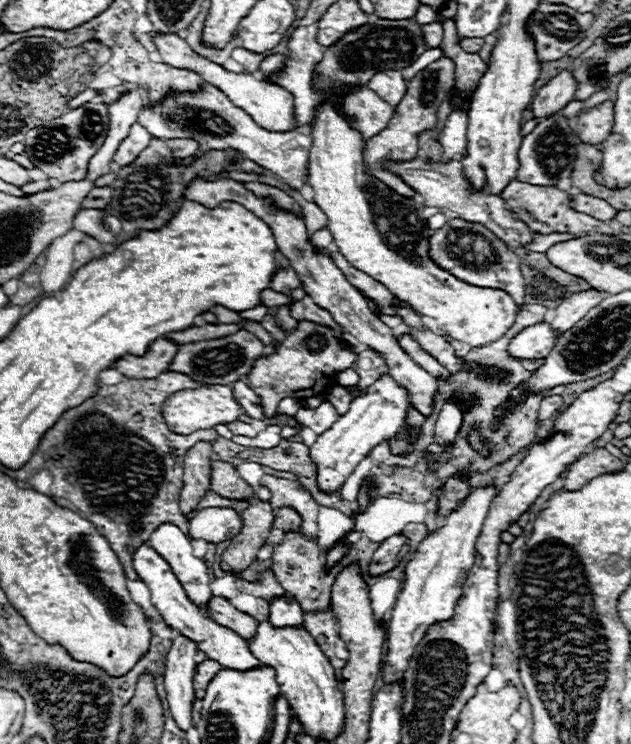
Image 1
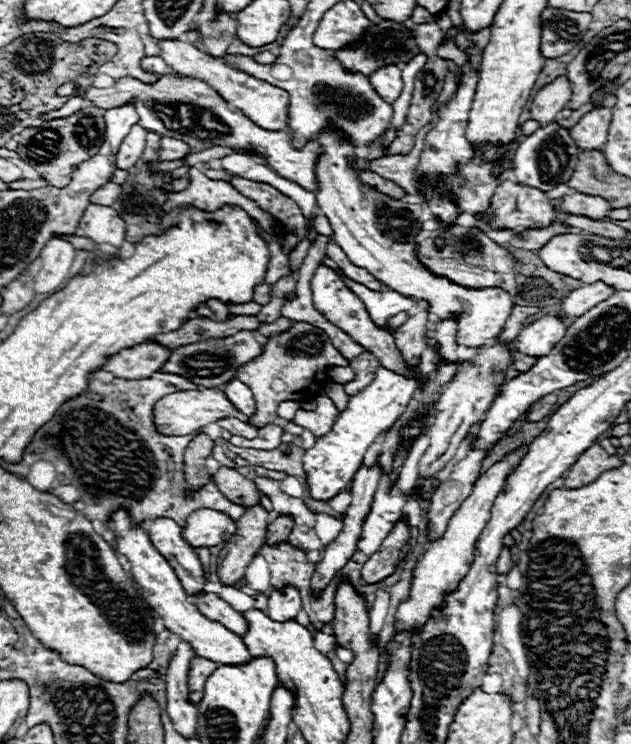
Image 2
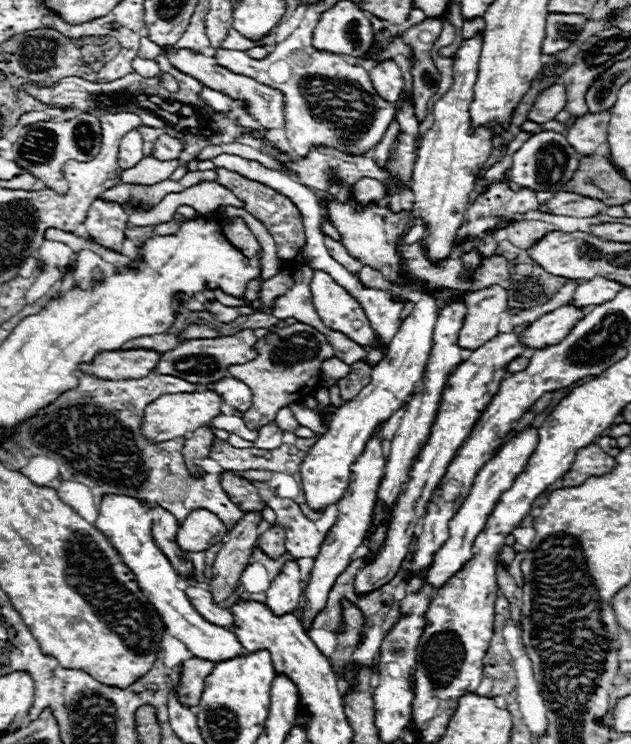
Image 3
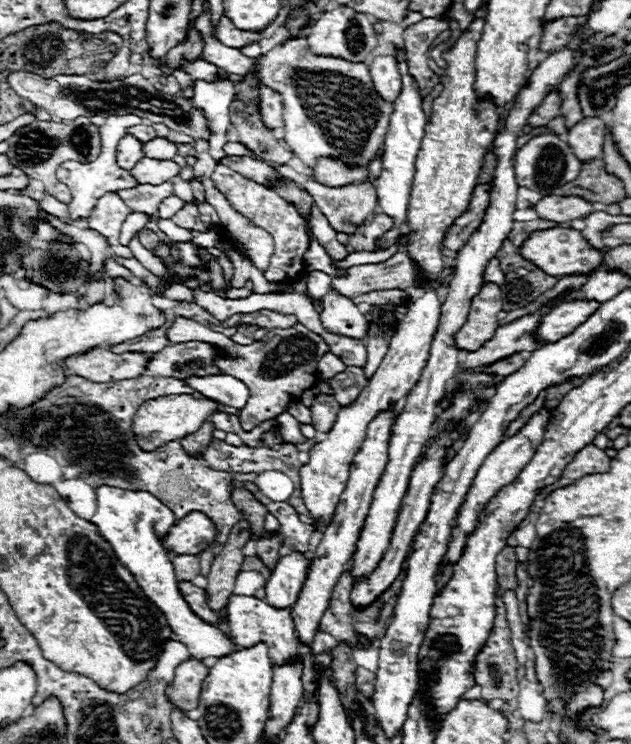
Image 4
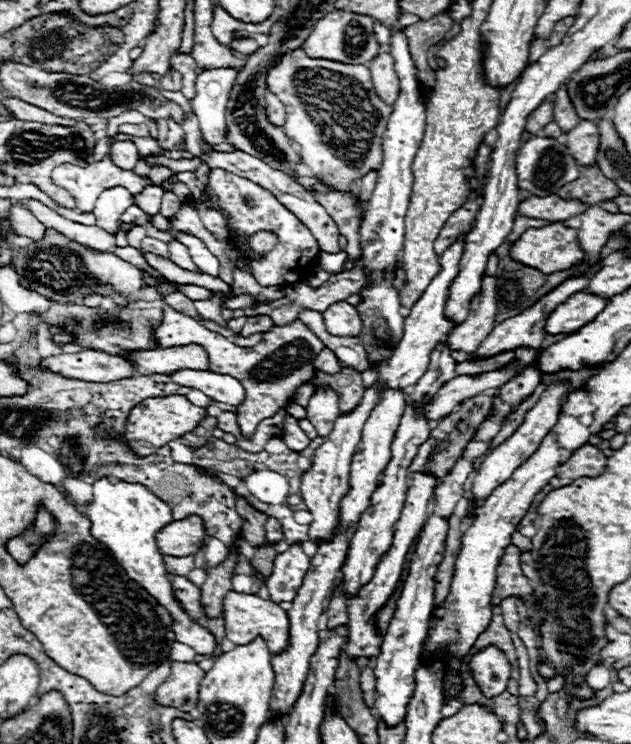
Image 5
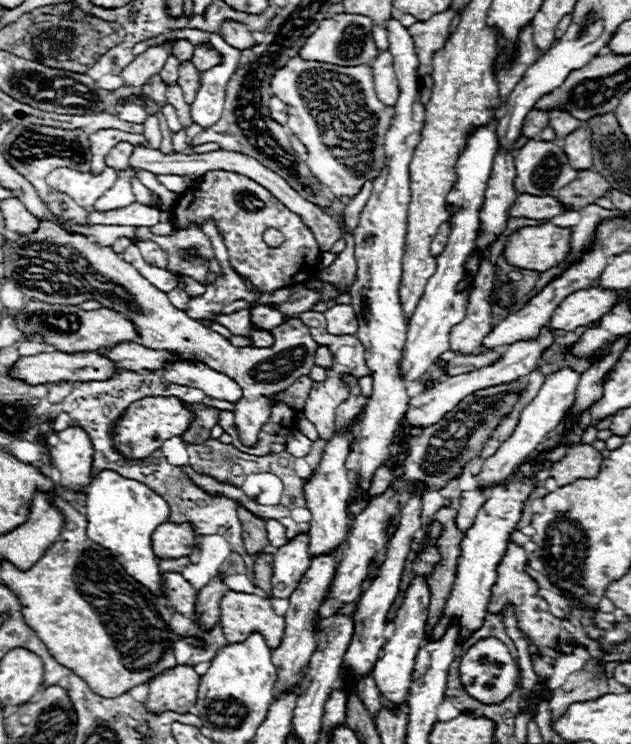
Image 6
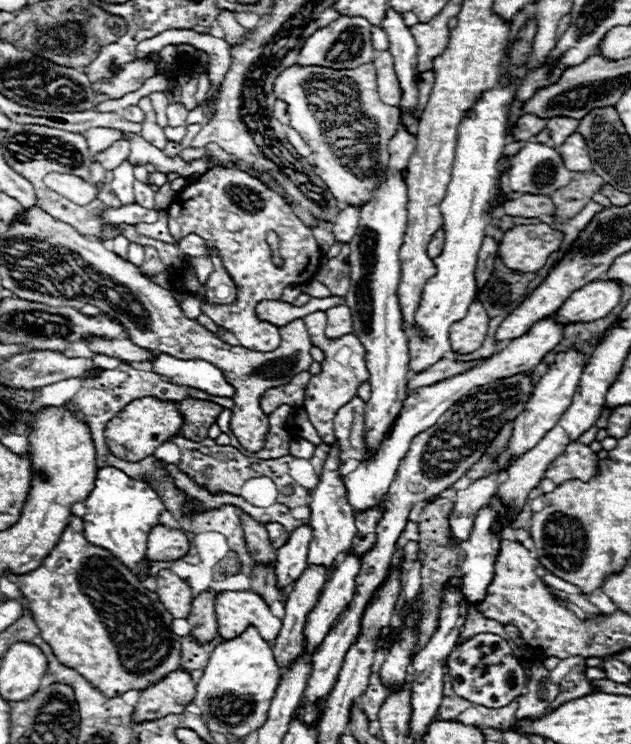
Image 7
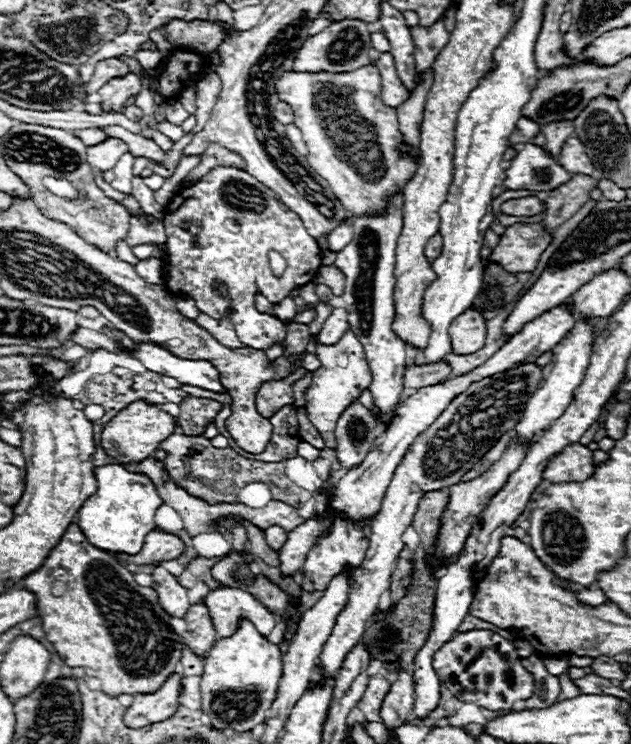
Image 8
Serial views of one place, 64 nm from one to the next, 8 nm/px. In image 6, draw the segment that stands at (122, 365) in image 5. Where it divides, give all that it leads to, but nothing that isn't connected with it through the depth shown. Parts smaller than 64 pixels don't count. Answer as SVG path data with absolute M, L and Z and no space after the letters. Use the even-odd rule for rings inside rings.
M52 352L52 354L36 354L24 356L16 362L12 376L26 380L28 384L42 384L42 382L58 382L58 380L78 380L78 382L94 382L94 380L110 380L114 372L120 372L110 358L100 352Z

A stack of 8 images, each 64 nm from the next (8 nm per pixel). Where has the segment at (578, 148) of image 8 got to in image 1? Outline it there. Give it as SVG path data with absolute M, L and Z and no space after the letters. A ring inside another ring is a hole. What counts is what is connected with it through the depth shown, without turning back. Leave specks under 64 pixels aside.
M606 100L578 116L576 136L582 142L600 146L608 138L612 126L614 126L614 102Z

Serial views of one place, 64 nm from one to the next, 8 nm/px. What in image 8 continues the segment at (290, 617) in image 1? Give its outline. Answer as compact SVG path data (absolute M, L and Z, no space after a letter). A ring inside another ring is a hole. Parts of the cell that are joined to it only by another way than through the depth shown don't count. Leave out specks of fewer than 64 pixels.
M310 518L302 526L298 526L294 532L288 534L288 540L278 550L278 554L280 554L280 570L282 570L284 578L302 574L304 562L306 562L306 554L310 552L310 548L314 546L318 536L326 528L328 528L328 522L320 524L318 520Z

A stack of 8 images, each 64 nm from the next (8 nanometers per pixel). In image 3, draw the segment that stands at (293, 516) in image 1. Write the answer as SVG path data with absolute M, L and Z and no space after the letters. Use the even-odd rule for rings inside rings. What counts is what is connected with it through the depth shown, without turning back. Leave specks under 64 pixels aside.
M274 524L274 526L268 526L264 534L260 534L260 540L258 540L258 546L270 554L270 556L278 556L278 554L284 554L284 528L280 524Z

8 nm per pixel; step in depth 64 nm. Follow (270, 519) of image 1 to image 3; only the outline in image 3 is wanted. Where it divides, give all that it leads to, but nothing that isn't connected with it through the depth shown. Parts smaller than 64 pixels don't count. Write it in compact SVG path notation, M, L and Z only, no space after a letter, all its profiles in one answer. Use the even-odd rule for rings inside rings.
M246 512L230 530L212 568L210 592L216 602L224 602L236 590L260 538L262 520L262 512Z

